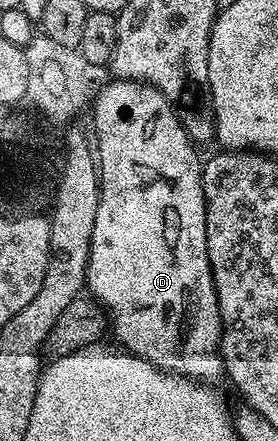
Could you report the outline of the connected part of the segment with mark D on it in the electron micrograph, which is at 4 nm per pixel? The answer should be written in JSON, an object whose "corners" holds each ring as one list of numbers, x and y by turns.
{"corners":[[113,80,110,83,110,86,102,88,101,95,99,95,99,90,91,102,91,105,93,104,93,130,97,133,95,158,99,163,101,199,99,208,95,212,95,228,89,249,89,267,85,273,88,293,107,311,108,317,111,319,111,334,113,330,114,336,117,337,116,345,118,347,147,360,152,366,157,366,163,371,179,374,182,378,191,378,206,384,216,383,216,378,220,379,224,375,225,366,221,362,219,353,221,348,219,300,215,292,213,270,209,267,209,253,207,252,207,220,205,219,205,197,201,183,203,158,197,155,198,147,178,120,174,103,170,102,167,96,163,96,161,90,155,86,147,86,144,82]]}

